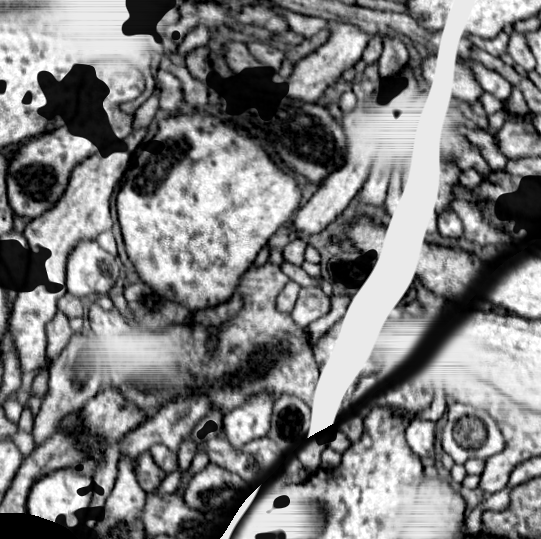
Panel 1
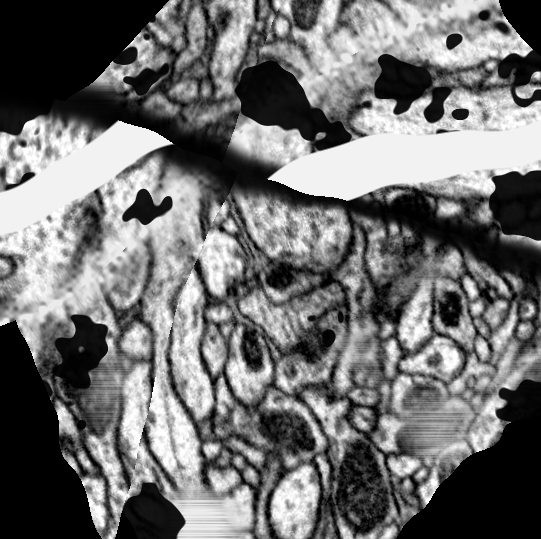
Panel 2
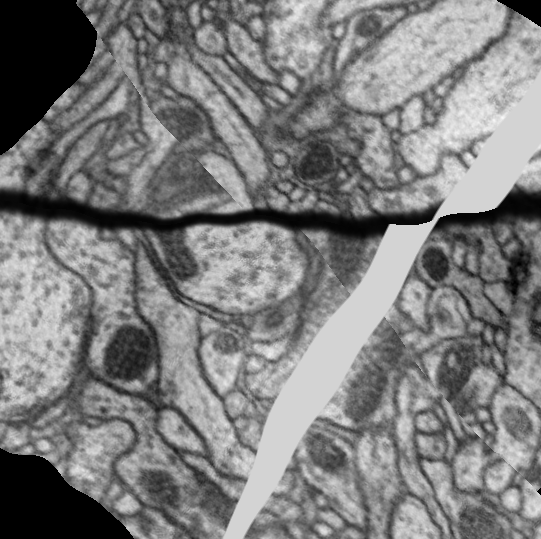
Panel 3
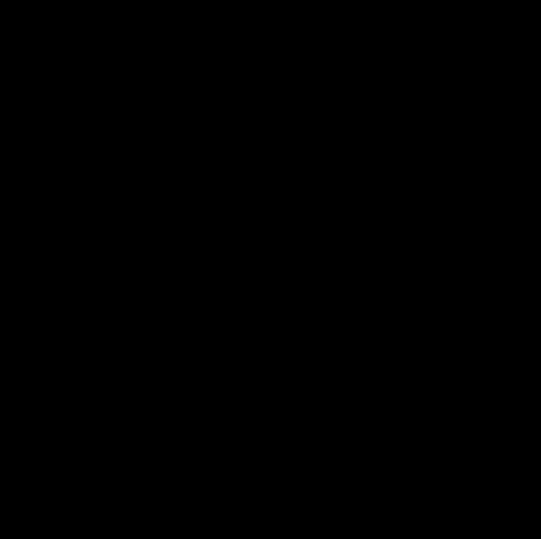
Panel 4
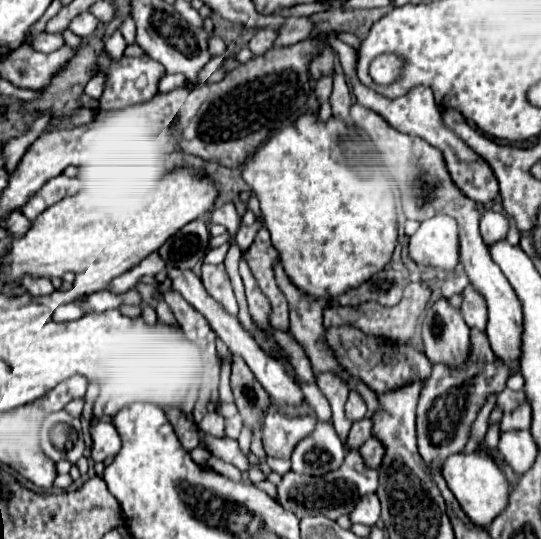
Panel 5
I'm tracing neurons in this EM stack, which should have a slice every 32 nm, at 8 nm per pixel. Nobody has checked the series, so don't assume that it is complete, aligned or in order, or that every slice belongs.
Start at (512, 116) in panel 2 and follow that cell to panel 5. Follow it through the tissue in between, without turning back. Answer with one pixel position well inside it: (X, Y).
(95, 227)

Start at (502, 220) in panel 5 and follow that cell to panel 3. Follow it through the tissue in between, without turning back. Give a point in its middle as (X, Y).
(175, 430)

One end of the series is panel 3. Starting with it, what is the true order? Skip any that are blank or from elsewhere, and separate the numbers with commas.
3, 1, 2, 5

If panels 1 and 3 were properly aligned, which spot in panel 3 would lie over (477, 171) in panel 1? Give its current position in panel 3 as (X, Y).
(256, 17)

